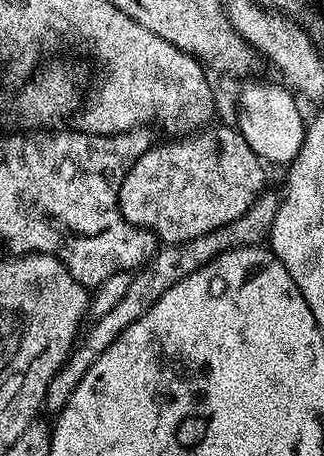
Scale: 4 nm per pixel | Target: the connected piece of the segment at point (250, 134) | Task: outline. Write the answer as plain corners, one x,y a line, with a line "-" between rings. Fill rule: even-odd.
250,82
243,88
238,98
236,128
263,163
288,164
300,152
300,144
304,144
307,123
304,118
302,122
302,114
298,111
299,99
285,85
275,82

